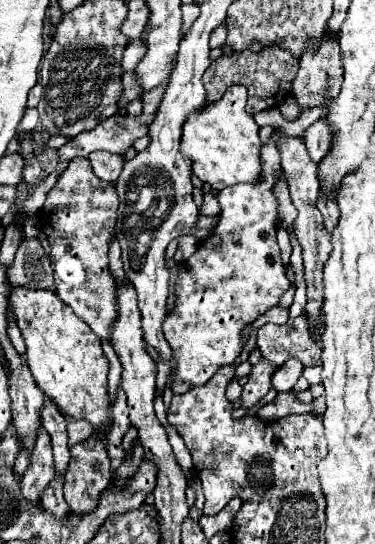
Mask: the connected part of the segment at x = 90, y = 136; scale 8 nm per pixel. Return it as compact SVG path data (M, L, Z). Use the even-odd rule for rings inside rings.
M163 83L163 87L157 87L155 91L149 91L147 95L143 95L143 99L145 99L145 111L143 111L143 117L141 117L141 119L131 119L131 117L119 117L119 115L113 115L111 119L101 121L95 129L91 129L91 131L83 131L83 133L79 133L77 137L69 139L63 147L57 149L57 157L69 161L69 159L73 159L73 157L87 157L87 155L93 153L93 151L109 151L109 153L123 155L123 153L133 145L135 139L147 135L149 123L151 123L153 117L155 117L155 109L157 109L157 105L159 105L159 99L163 97L165 85L167 85L167 83Z

